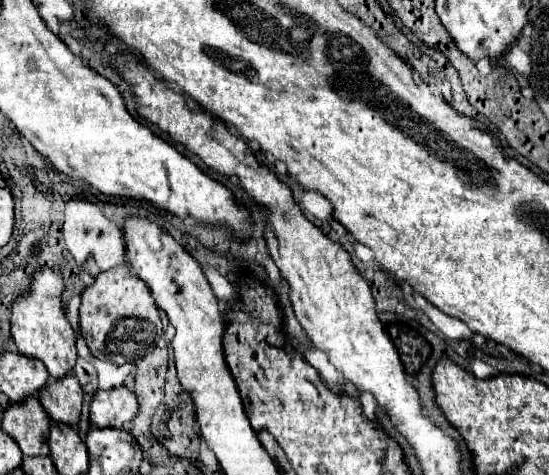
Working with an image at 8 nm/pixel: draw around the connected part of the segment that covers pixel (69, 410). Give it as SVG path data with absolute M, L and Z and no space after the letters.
M68 374L66 378L50 382L48 388L44 388L44 392L40 392L38 398L40 398L42 408L54 422L74 426L80 418L82 396L84 396L84 392L82 392L78 380L72 374Z

